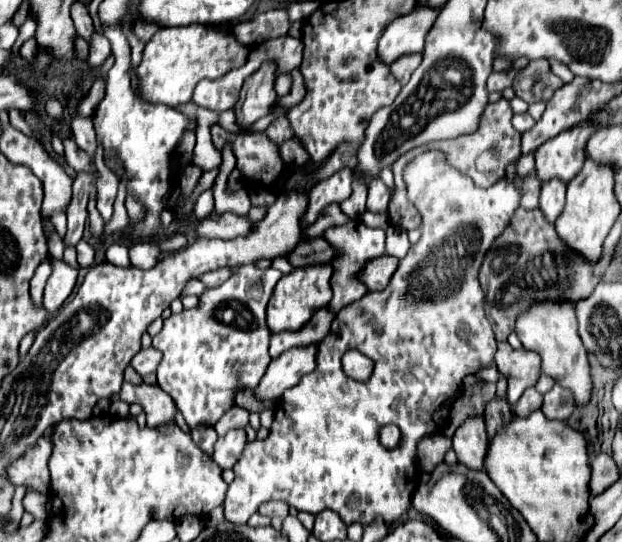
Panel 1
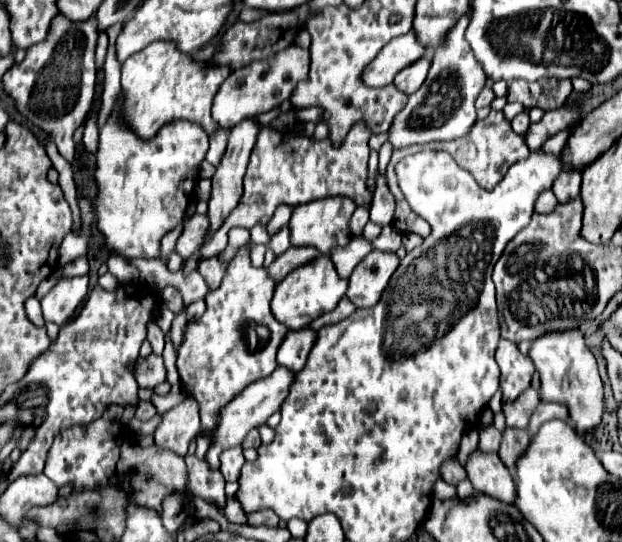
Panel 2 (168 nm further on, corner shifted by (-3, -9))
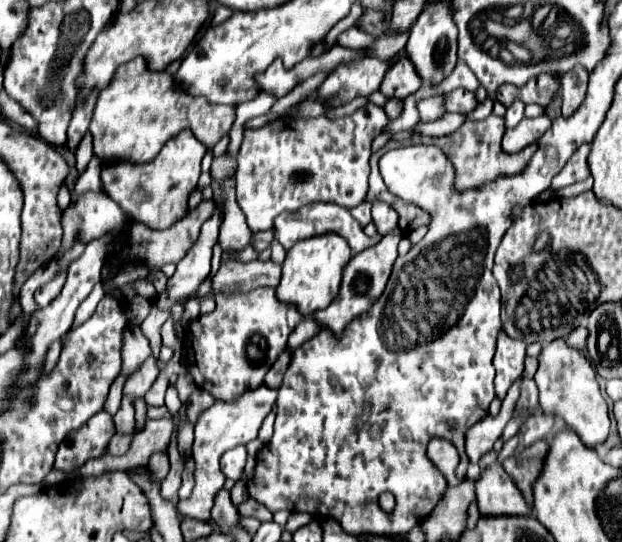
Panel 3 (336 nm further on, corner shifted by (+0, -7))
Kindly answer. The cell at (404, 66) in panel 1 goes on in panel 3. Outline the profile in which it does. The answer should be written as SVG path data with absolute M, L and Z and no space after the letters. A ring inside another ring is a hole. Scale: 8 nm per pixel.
M401 55L391 69L385 73L385 79L381 83L381 93L387 97L405 99L407 95L413 95L421 87L421 77L415 71L415 65L409 61L407 55Z

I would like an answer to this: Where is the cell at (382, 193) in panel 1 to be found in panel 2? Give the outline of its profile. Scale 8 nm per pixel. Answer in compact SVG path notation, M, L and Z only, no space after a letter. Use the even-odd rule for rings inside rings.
M378 175L376 193L370 205L370 221L380 227L386 227L392 225L392 217L394 217L394 195L390 193L384 177Z

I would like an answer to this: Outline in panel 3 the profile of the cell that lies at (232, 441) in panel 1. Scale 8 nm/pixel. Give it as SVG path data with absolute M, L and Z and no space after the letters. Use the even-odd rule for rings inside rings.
M235 447L235 449L229 449L221 457L221 471L225 473L225 477L237 481L243 475L245 463L247 463L247 449L245 447Z

